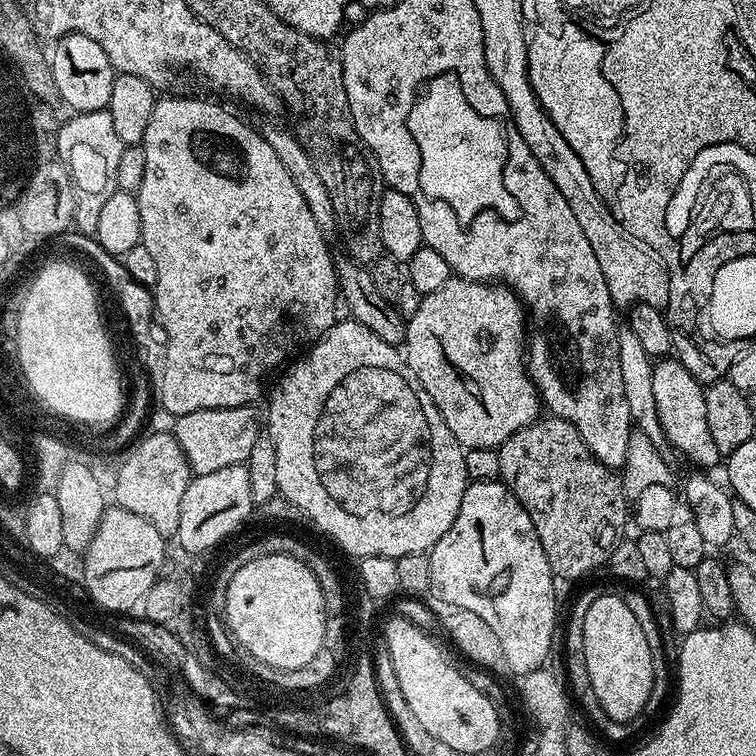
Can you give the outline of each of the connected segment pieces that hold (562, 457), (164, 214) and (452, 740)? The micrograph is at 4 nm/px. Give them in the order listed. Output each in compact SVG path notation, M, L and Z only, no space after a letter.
M551 414L537 418L530 426L506 438L498 451L500 480L516 495L526 514L530 514L530 522L534 522L534 530L542 542L542 550L546 550L550 566L568 573L568 576L579 573L583 578L595 568L603 569L625 535L624 523L630 520L630 501L624 495L621 477L613 469L598 462L586 442L582 442L582 434L578 434L570 422Z
M168 96L157 99L150 114L150 126L144 135L146 154L146 174L142 186L135 193L138 214L142 214L142 238L140 243L150 250L158 278L154 285L155 319L159 327L164 327L162 336L168 341L164 344L164 381L160 384L160 404L163 411L174 414L194 414L194 410L207 408L229 408L230 406L251 405L264 388L264 379L291 354L295 348L311 346L325 336L334 324L334 298L338 295L336 260L328 249L326 234L314 222L306 198L294 186L294 178L282 166L278 154L270 147L270 142L259 131L243 124L232 112L227 112L212 100L191 100L188 96Z
M397 614L391 615L388 620L390 631L383 638L389 647L399 688L410 710L414 710L415 717L422 722L423 729L463 751L477 751L491 740L496 741L502 727L501 709L492 704L490 698L477 687L470 686L461 675L461 669L448 661L435 635Z

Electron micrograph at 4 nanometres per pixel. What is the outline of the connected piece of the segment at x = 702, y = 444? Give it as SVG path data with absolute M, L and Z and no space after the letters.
M660 358L652 365L654 401L657 406L658 422L664 431L667 443L676 447L682 455L692 463L698 464L699 469L712 470L716 463L721 463L722 454L718 446L714 446L714 438L710 438L710 426L706 426L706 398L704 397L705 385L696 380L694 375L683 365L682 361L675 358Z

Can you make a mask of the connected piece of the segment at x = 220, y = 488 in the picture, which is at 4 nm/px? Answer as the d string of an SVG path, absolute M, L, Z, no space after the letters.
M245 465L226 466L226 470L214 470L214 474L193 476L186 486L186 495L182 498L182 511L178 517L178 534L174 540L177 544L187 545L188 549L207 548L213 541L219 540L230 527L235 527L244 512L253 508L250 498L250 474Z

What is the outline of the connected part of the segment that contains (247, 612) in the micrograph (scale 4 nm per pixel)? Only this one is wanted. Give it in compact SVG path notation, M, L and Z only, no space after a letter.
M257 558L249 562L240 576L233 579L233 593L223 597L230 614L231 627L234 629L231 639L240 643L239 647L270 667L286 671L304 666L314 658L322 646L323 635L320 632L320 592L315 590L312 576L307 576L293 561Z

